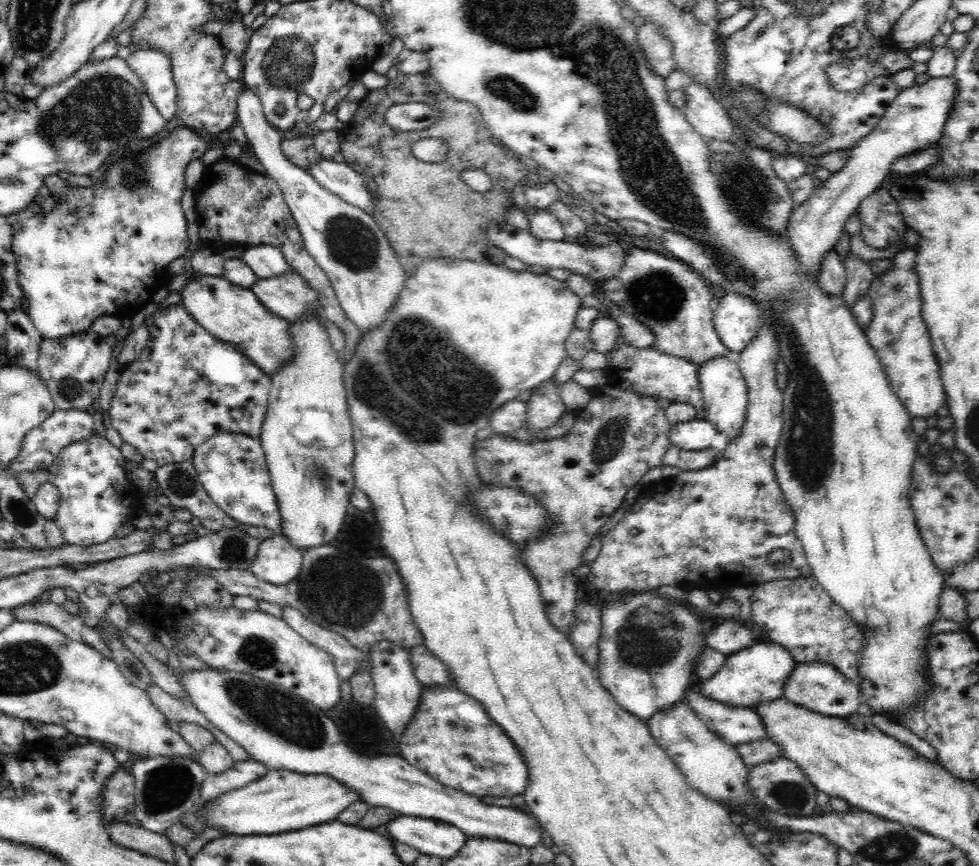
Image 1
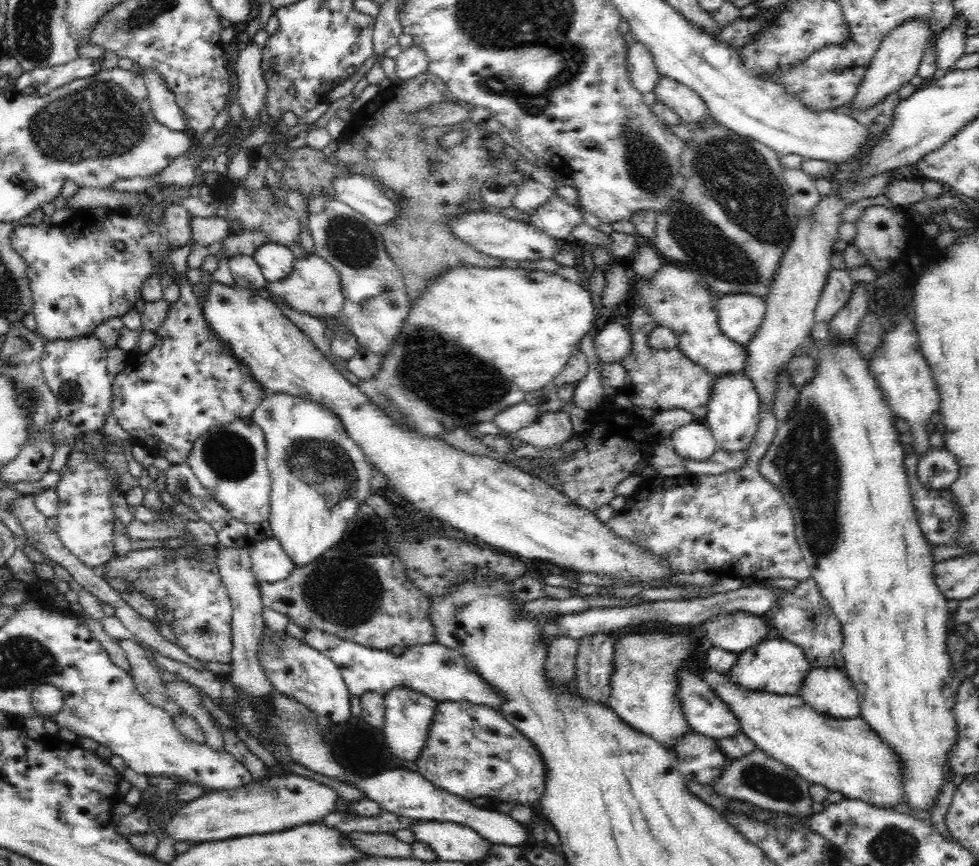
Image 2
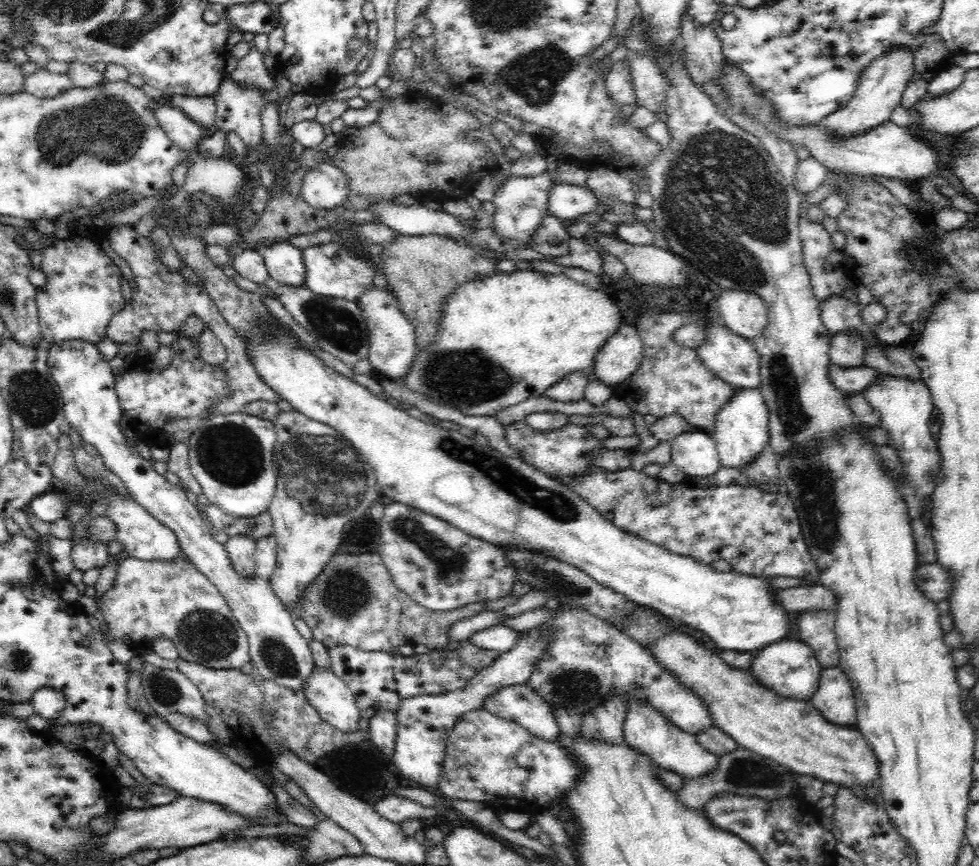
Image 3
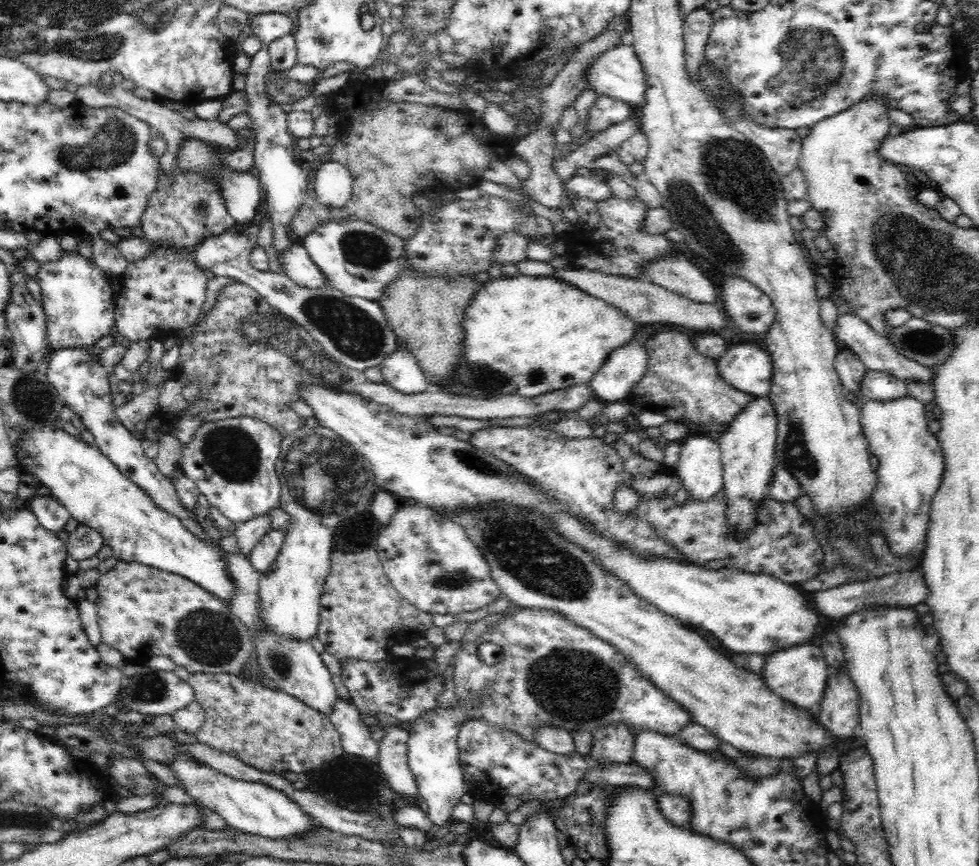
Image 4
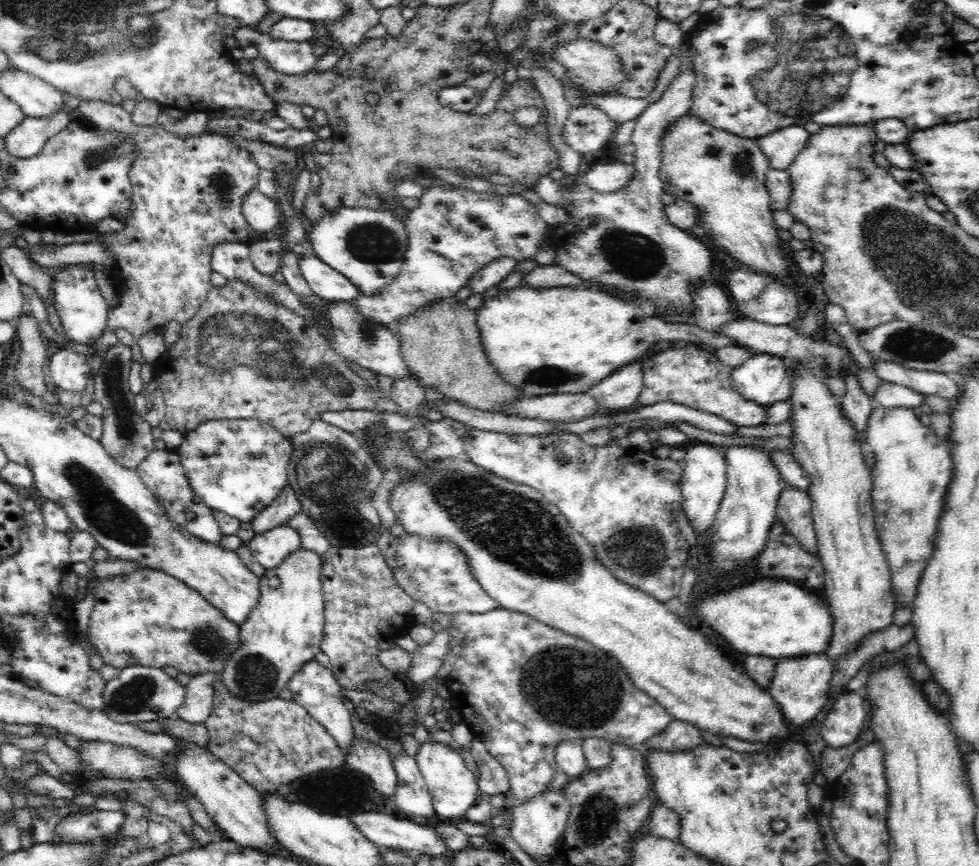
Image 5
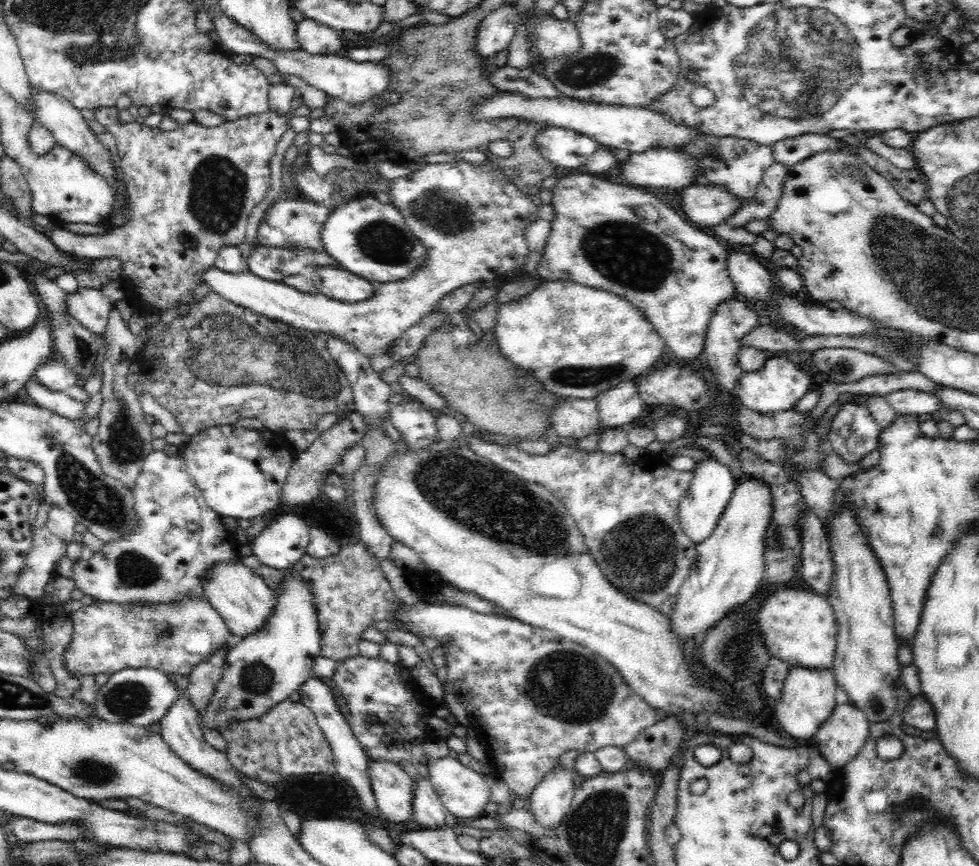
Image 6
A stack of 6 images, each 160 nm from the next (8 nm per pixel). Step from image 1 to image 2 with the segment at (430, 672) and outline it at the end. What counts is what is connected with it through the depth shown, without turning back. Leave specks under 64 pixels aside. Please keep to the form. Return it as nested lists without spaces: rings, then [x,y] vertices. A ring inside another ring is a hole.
[[[304,628],[302,640],[312,648],[318,649],[340,669],[349,694],[364,694],[366,690],[376,690],[383,695],[394,686],[406,686],[437,701],[452,700],[485,704],[490,708],[500,708],[502,695],[490,687],[476,671],[466,667],[466,661],[459,652],[444,645],[429,643],[410,645],[400,655],[392,655],[387,650],[374,650],[355,642],[338,638],[316,628]]]

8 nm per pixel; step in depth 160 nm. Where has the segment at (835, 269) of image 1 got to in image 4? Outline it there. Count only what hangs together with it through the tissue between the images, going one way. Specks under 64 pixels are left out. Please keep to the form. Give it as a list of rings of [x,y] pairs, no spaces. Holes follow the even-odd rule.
[[[852,312],[839,315],[836,320],[836,326],[832,330],[838,343],[858,355],[867,370],[888,373],[905,382],[908,382],[913,377],[915,377],[915,380],[921,380],[922,382],[932,381],[930,367],[902,356],[898,349],[890,343],[889,338],[880,337],[867,322],[862,321],[860,317],[856,317]]]

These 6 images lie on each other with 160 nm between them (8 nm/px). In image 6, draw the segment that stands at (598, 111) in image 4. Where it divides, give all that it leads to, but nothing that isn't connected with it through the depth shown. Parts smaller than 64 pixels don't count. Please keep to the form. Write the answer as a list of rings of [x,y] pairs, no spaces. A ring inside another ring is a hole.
[[[543,128],[535,138],[535,149],[545,160],[560,168],[582,169],[586,160],[602,146],[595,138],[572,128]]]

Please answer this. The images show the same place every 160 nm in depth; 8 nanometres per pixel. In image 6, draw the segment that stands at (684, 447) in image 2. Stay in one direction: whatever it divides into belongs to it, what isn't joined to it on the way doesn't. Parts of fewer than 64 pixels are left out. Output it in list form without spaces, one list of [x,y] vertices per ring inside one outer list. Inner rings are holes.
[[[706,454],[705,458],[694,462],[692,480],[688,490],[679,502],[679,521],[683,531],[690,537],[693,543],[704,542],[716,528],[716,522],[723,514],[732,490],[735,490],[736,478],[728,469],[728,465],[720,463],[713,455]]]

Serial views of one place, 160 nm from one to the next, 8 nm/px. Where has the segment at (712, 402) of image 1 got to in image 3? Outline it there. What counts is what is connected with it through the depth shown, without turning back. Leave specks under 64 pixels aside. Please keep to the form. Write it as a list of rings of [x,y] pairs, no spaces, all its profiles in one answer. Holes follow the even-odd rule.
[[[759,388],[736,389],[736,392],[726,400],[723,408],[716,414],[715,423],[712,426],[714,433],[711,434],[711,437],[717,446],[717,453],[721,458],[721,466],[742,468],[742,466],[748,465],[748,462],[752,462],[752,458],[755,458],[760,453],[764,442],[769,440],[768,423],[768,408],[761,390]]]

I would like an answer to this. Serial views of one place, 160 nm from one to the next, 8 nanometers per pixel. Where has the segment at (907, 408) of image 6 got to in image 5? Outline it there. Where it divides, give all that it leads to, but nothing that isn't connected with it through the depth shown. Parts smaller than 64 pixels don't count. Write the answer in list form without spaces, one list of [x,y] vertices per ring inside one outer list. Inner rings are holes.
[[[880,379],[878,388],[872,392],[875,406],[880,408],[909,407],[923,404],[922,395],[911,388]]]

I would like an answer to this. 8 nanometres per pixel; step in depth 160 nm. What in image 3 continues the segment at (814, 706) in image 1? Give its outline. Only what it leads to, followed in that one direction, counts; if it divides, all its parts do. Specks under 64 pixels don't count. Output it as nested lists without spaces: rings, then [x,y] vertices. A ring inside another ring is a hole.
[[[839,666],[821,670],[818,690],[809,701],[833,724],[854,726],[857,720],[853,688]]]

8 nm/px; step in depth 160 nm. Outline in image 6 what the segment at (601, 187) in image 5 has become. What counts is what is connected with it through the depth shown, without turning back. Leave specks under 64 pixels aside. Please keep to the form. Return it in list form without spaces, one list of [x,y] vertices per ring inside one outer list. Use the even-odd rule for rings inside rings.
[[[648,149],[642,153],[632,153],[622,162],[620,170],[616,172],[619,182],[616,187],[636,189],[638,187],[670,188],[678,193],[696,178],[696,163],[688,153],[680,153],[673,149]]]

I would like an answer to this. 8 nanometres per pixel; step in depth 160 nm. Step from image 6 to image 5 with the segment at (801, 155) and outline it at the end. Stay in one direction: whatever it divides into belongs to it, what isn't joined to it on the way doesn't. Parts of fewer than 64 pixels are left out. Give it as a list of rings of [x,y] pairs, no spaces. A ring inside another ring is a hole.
[[[802,122],[756,138],[756,145],[766,155],[770,169],[787,170],[806,142],[810,133],[804,129]]]

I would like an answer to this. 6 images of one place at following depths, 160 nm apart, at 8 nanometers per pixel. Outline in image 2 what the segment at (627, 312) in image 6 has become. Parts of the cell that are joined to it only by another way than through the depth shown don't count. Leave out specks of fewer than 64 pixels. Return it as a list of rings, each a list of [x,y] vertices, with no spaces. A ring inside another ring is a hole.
[[[454,266],[454,269],[448,269],[442,275],[436,276],[414,306],[413,303],[410,303],[410,306],[408,317],[402,322],[400,333],[396,336],[389,352],[380,356],[380,370],[372,378],[358,378],[354,385],[366,395],[373,406],[385,412],[391,418],[391,422],[400,425],[402,429],[412,430],[422,437],[440,438],[442,441],[444,441],[443,435],[455,428],[467,430],[478,424],[492,423],[502,410],[524,401],[524,396],[528,392],[548,385],[563,369],[562,366],[566,365],[568,358],[571,358],[574,348],[580,342],[580,336],[592,330],[592,324],[594,324],[594,308],[592,308],[588,290],[584,290],[580,284],[561,278],[556,273],[522,270],[522,268],[512,270],[512,268]]]

